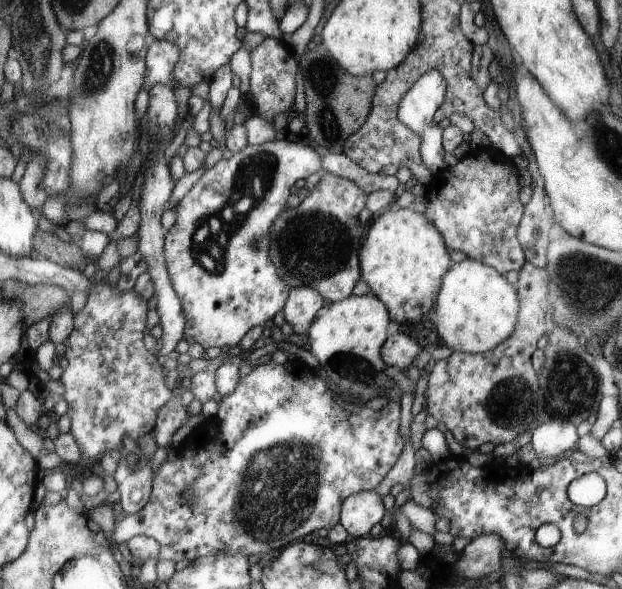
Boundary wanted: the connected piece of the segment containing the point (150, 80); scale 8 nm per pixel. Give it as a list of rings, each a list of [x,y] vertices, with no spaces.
[[[159,39],[153,40],[146,58],[145,81],[142,87],[161,85],[173,88],[176,80],[173,76],[178,63],[180,50],[173,44]]]

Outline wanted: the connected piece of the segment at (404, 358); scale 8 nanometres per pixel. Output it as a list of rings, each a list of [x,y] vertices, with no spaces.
[[[399,332],[392,334],[387,339],[381,350],[381,356],[390,367],[404,371],[408,366],[412,365],[421,351],[421,347],[416,343],[416,340]]]

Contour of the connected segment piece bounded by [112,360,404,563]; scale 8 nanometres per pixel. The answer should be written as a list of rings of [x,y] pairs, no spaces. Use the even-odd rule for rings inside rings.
[[[272,360],[268,364],[260,364],[244,378],[240,378],[237,388],[230,394],[224,396],[222,402],[219,402],[219,410],[216,418],[206,420],[203,419],[198,428],[176,448],[175,460],[166,458],[153,474],[153,485],[150,500],[144,505],[142,510],[130,513],[118,524],[114,523],[112,530],[112,538],[117,543],[127,542],[131,538],[137,536],[152,537],[160,544],[160,554],[157,560],[172,560],[177,563],[180,561],[194,562],[201,556],[206,554],[214,554],[214,552],[226,552],[226,554],[242,554],[242,556],[252,556],[252,554],[266,554],[276,548],[284,548],[290,545],[294,540],[301,540],[302,536],[314,532],[316,528],[326,528],[330,530],[338,524],[340,520],[340,504],[344,504],[350,497],[360,491],[373,490],[386,478],[386,474],[392,470],[392,466],[396,464],[402,448],[404,448],[404,440],[400,436],[400,403],[395,402],[391,398],[382,398],[378,401],[374,416],[368,418],[360,418],[358,414],[350,414],[344,408],[340,408],[336,402],[332,402],[330,390],[326,388],[324,380],[320,380],[319,376],[312,368],[306,366],[302,362],[287,361],[284,365],[275,364]],[[182,492],[190,492],[194,494],[194,498],[190,502],[182,502]]]

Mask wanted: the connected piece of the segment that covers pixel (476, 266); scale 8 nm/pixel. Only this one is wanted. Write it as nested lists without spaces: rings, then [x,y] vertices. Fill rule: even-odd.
[[[466,259],[455,263],[445,273],[437,294],[433,321],[438,337],[446,347],[462,353],[486,353],[513,333],[519,313],[516,286],[492,266]]]

